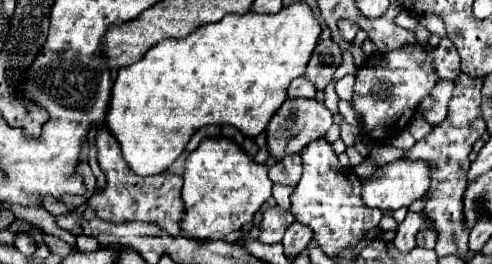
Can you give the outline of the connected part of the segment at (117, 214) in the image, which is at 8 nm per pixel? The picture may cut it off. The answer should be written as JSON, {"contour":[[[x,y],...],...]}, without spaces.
{"contour":[[[100,128],[96,136],[96,148],[98,148],[98,164],[100,170],[106,174],[106,188],[102,194],[92,196],[88,200],[88,206],[96,210],[98,218],[110,220],[110,222],[154,222],[168,234],[178,234],[180,232],[180,218],[182,218],[182,198],[180,198],[180,188],[182,188],[182,178],[174,174],[156,174],[156,176],[136,176],[124,162],[120,146],[116,138],[106,130]]]}

